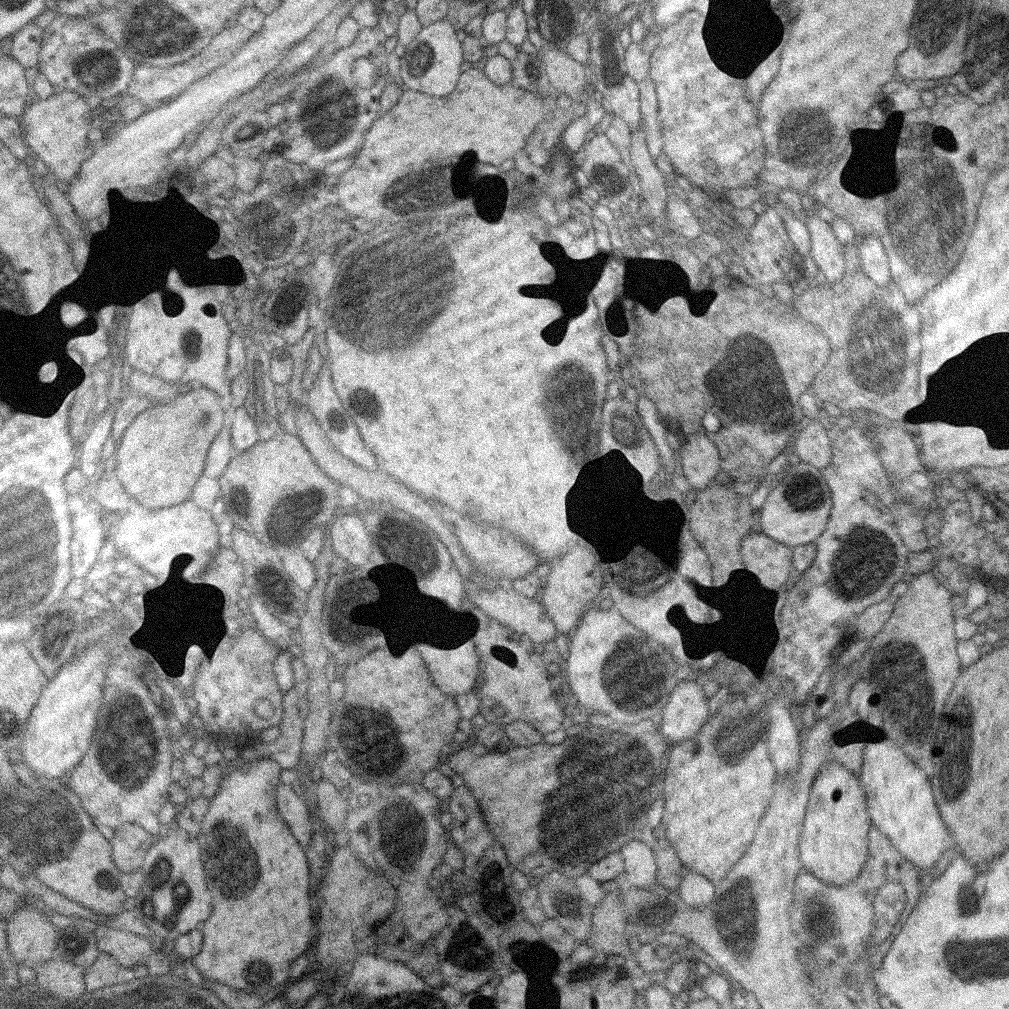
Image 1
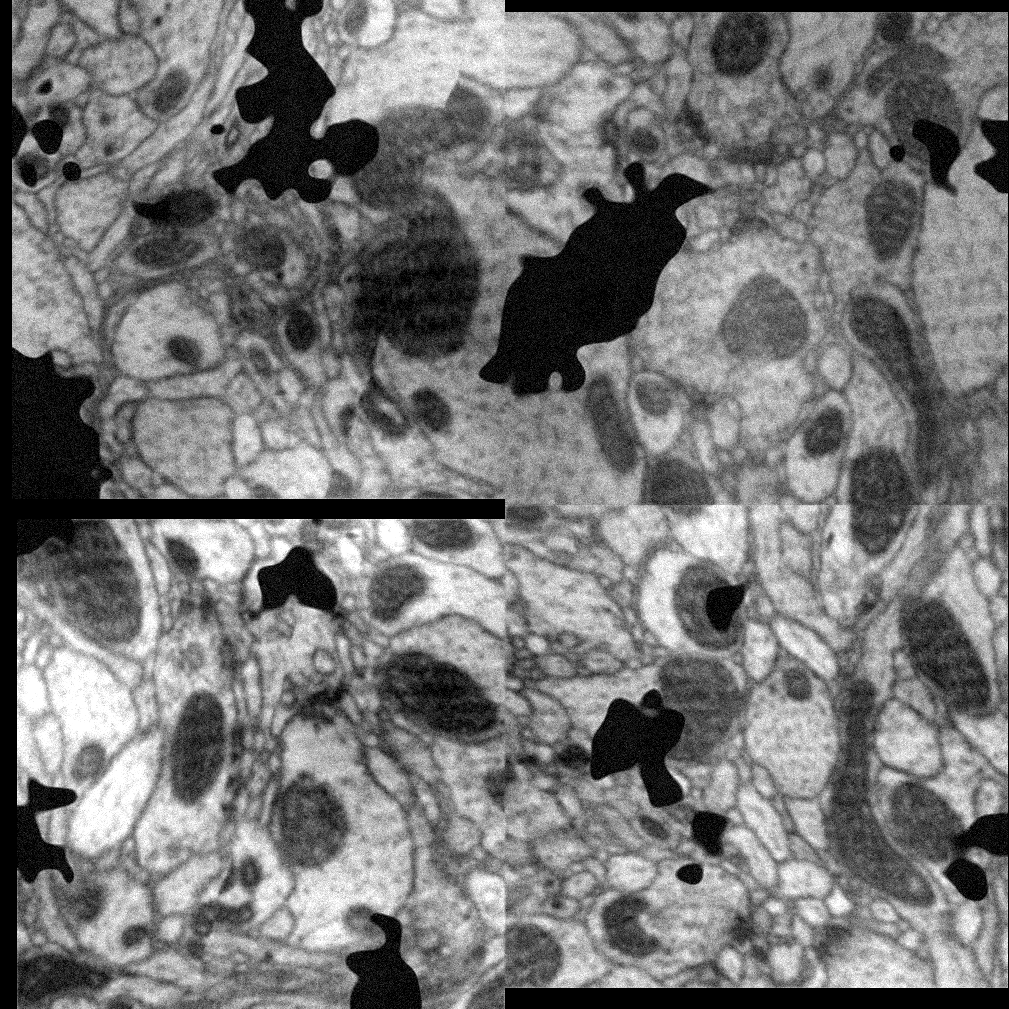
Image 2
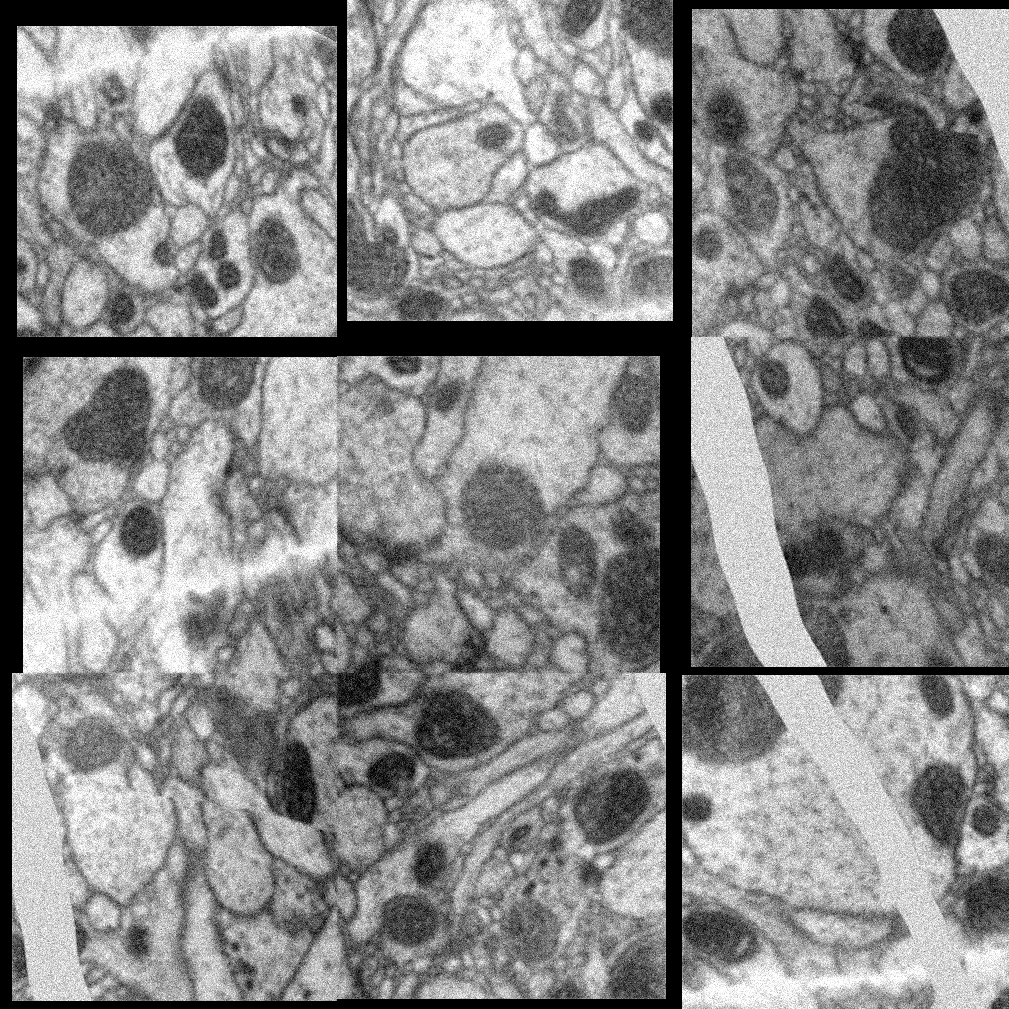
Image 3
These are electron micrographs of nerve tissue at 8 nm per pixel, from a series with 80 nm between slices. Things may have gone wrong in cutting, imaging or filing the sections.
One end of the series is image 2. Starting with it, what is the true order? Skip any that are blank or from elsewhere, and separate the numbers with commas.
2, 1, 3

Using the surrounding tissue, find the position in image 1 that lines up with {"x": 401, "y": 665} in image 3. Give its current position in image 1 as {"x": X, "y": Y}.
{"x": 749, "y": 284}

